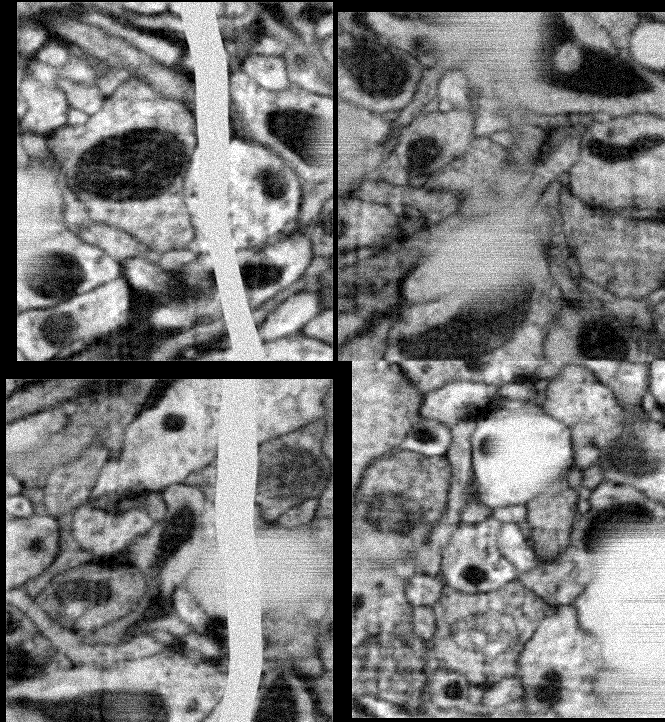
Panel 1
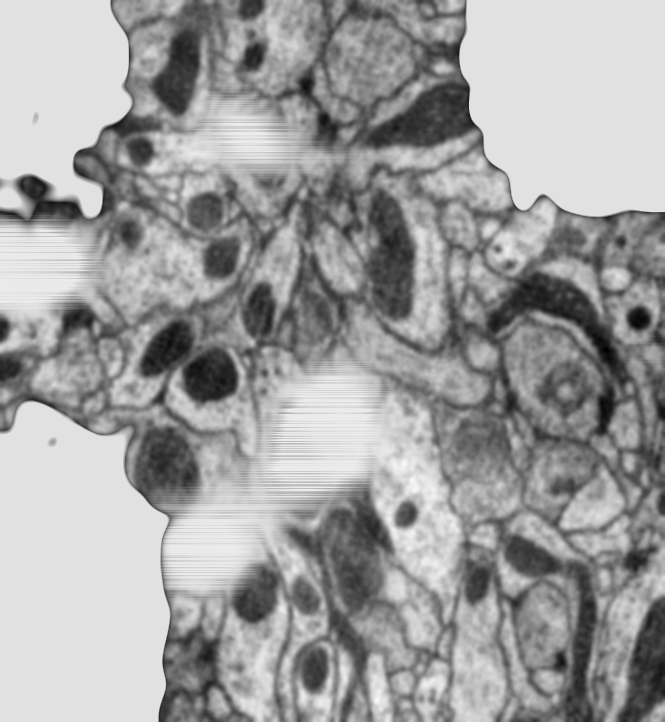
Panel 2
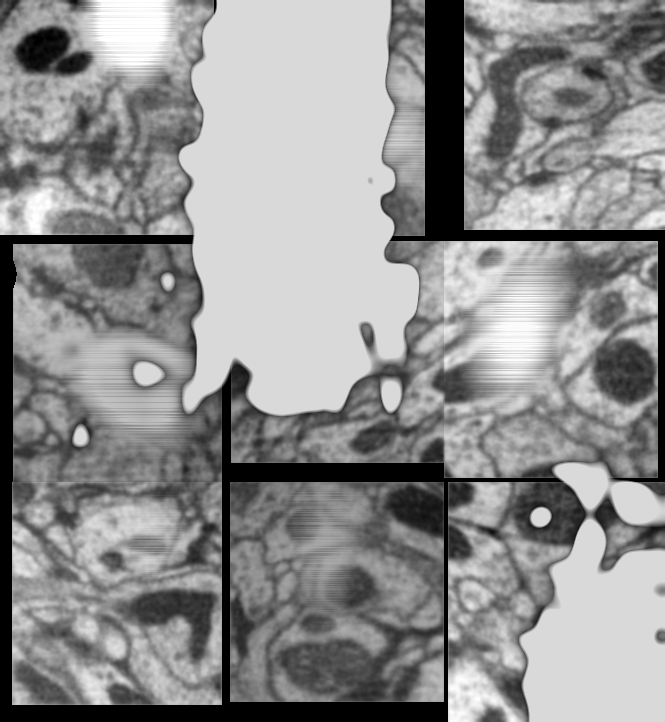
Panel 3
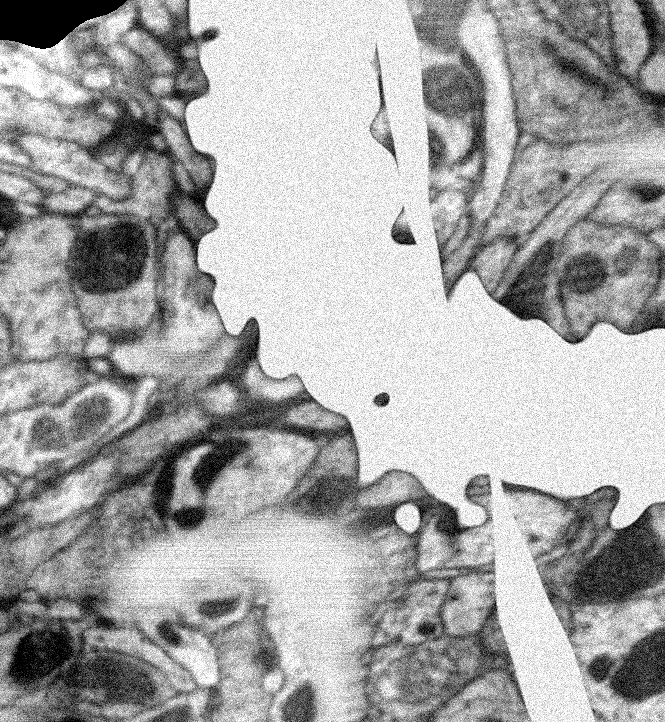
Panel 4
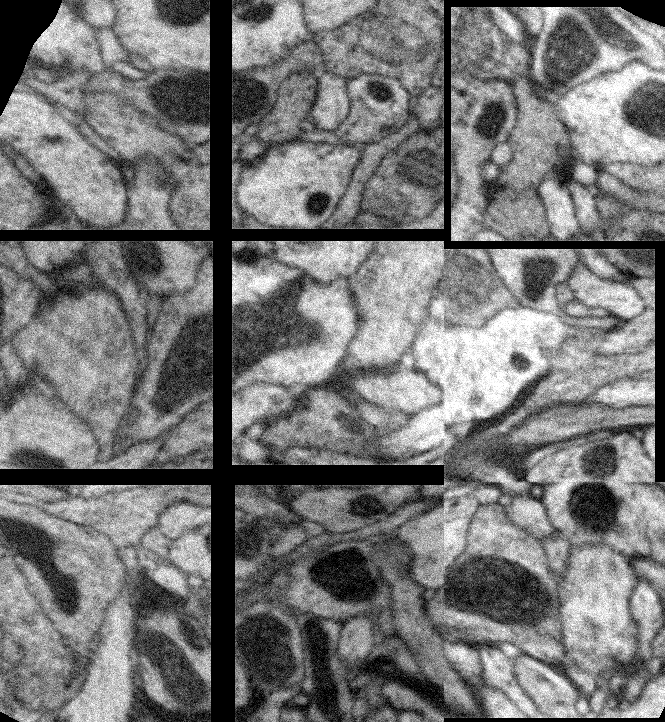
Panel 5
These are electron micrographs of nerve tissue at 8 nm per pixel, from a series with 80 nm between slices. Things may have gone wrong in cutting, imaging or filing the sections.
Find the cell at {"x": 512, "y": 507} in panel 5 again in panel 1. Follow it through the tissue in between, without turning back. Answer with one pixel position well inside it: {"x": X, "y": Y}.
{"x": 122, "y": 246}

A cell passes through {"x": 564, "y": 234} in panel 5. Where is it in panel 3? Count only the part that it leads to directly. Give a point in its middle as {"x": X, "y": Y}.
{"x": 394, "y": 74}

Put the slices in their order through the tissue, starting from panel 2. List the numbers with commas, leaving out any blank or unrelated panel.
2, 3, 1, 5, 4

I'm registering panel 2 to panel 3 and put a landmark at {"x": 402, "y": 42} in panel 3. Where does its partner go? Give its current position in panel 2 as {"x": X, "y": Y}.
{"x": 624, "y": 525}

